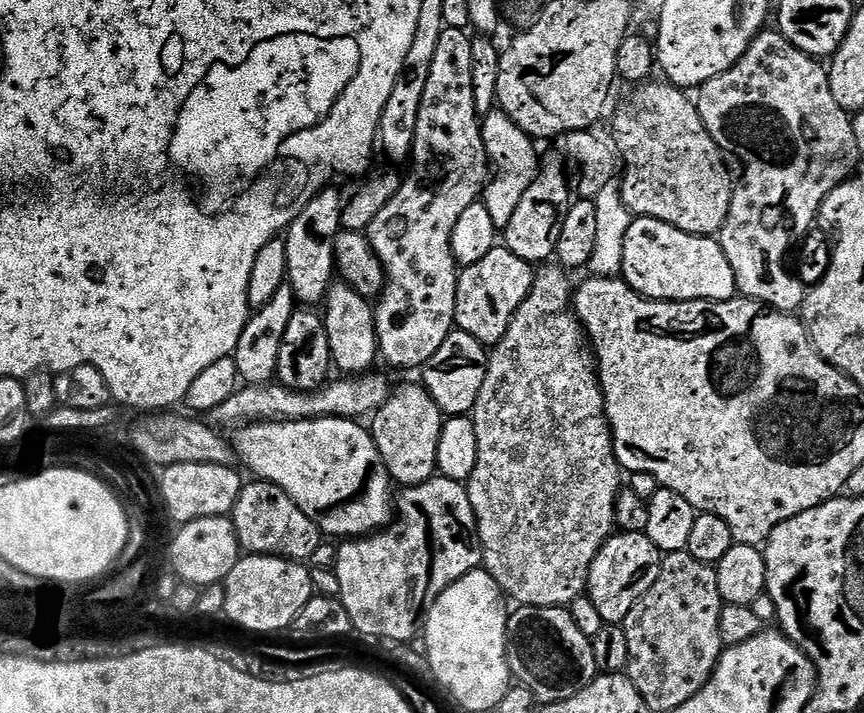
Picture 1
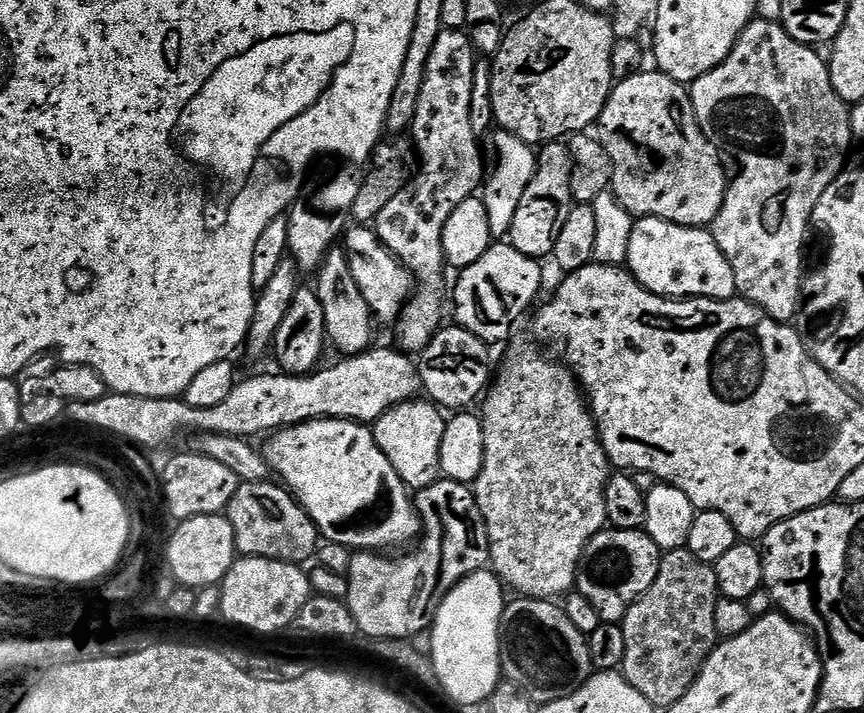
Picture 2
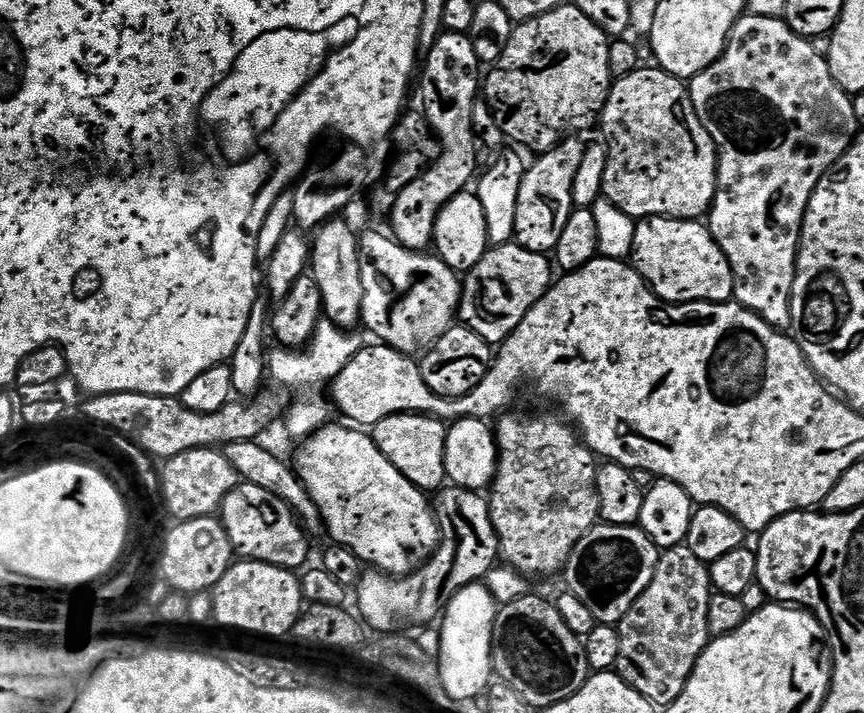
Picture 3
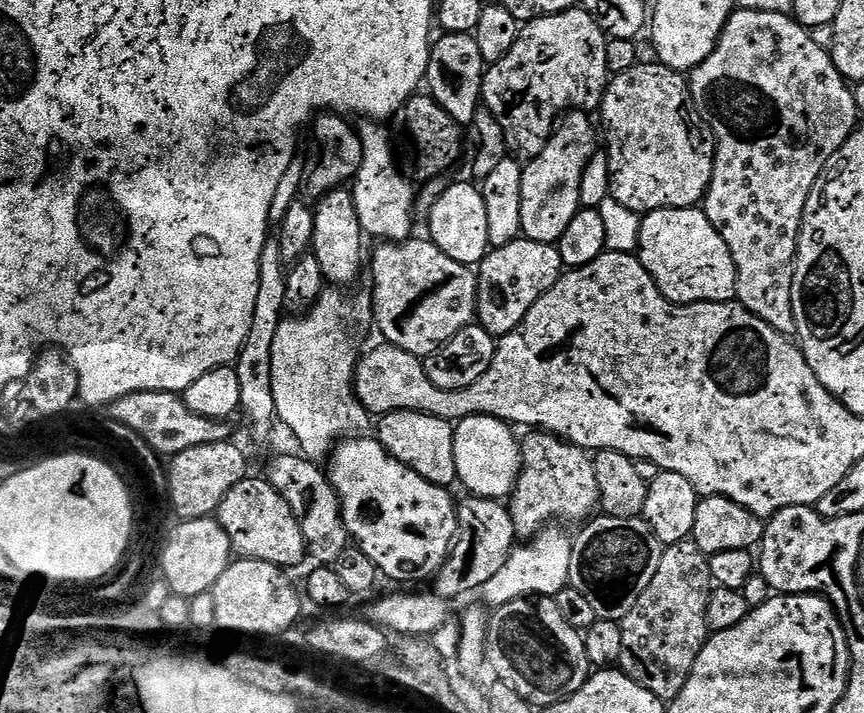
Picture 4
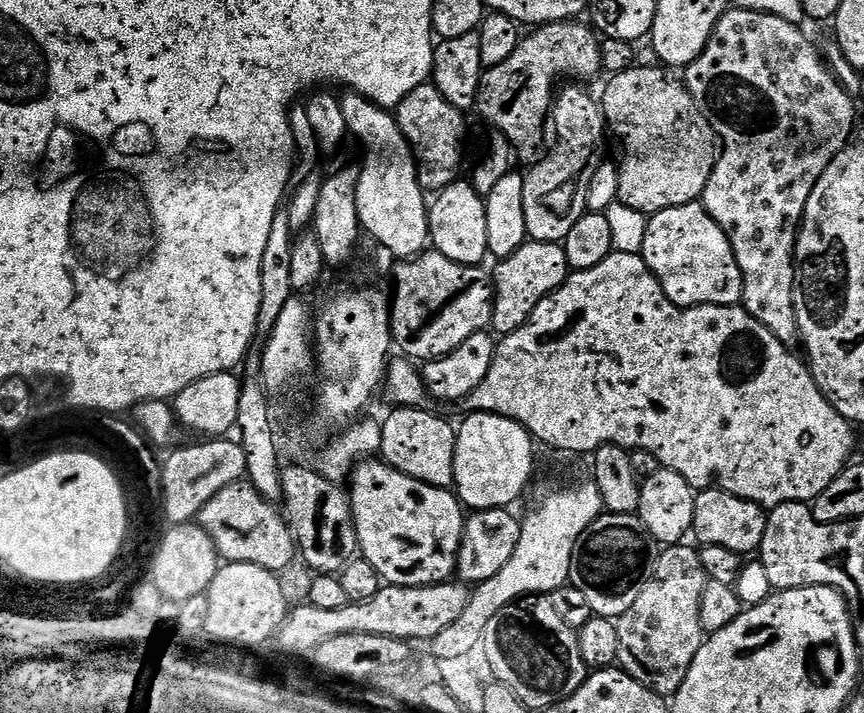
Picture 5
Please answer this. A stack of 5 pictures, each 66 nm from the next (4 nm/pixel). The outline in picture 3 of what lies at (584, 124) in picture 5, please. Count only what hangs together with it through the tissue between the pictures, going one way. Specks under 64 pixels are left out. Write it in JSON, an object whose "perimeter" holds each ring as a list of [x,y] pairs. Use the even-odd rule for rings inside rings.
{"perimeter":[[[564,138],[550,151],[537,155],[527,165],[522,186],[518,190],[518,214],[514,214],[515,243],[531,252],[555,253],[558,238],[574,210],[572,191],[574,174],[584,157],[585,141],[580,138]]]}

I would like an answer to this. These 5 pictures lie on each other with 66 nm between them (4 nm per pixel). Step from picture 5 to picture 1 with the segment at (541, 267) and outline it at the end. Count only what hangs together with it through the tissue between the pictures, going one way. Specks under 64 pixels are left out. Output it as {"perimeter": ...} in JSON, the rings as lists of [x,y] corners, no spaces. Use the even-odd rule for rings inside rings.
{"perimeter":[[[503,246],[492,248],[490,254],[486,254],[486,258],[467,265],[459,273],[456,282],[456,328],[478,338],[480,344],[496,345],[506,334],[518,306],[522,306],[522,302],[526,302],[532,289],[533,275],[533,265],[527,264],[522,258],[518,258],[518,254],[514,254],[509,248]]]}

